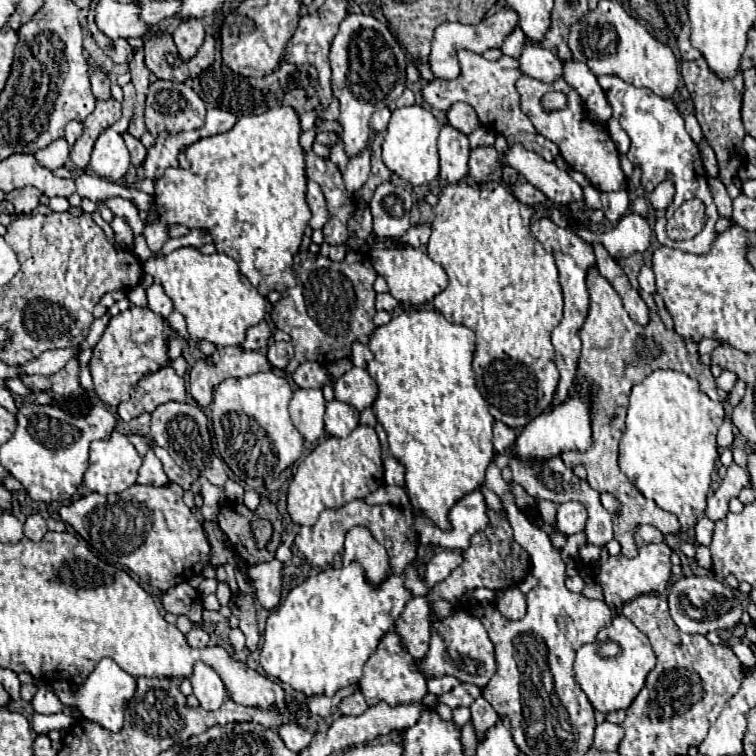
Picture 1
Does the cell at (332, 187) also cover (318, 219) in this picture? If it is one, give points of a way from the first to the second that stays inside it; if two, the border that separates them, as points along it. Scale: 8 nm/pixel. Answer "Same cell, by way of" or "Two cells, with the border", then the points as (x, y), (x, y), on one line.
Two cells, with the border (308, 180), (314, 180), (321, 186), (325, 200), (327, 200), (329, 215), (327, 223), (322, 229)

